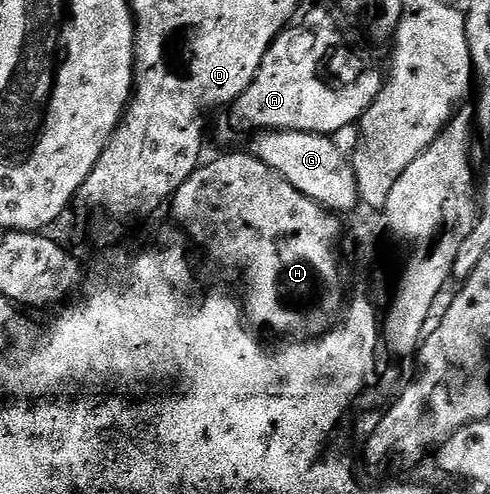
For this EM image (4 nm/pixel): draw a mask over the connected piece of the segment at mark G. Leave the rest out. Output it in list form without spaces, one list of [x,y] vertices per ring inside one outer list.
[[[260,131],[259,136],[249,145],[252,156],[257,157],[265,166],[277,170],[289,186],[301,190],[310,200],[315,200],[332,214],[346,212],[351,214],[360,204],[358,184],[350,159],[338,148],[332,137],[308,132],[268,132]]]

